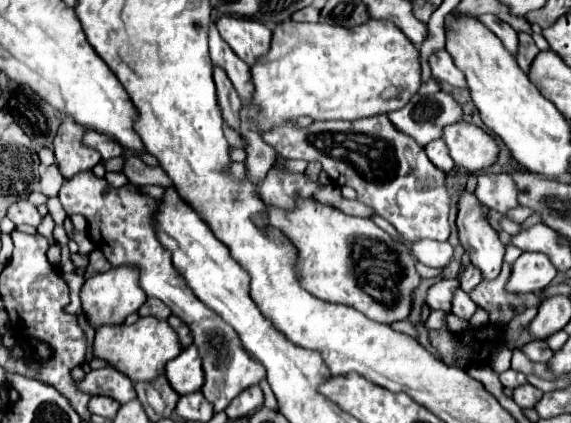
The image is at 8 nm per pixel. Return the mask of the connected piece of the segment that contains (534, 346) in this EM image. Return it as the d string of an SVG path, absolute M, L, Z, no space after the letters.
M532 341L532 343L528 343L528 345L522 347L522 353L524 353L530 361L542 361L542 363L550 361L550 357L552 357L552 351L548 349L546 341Z

